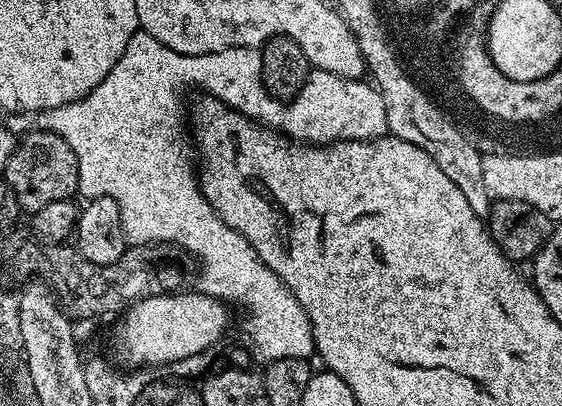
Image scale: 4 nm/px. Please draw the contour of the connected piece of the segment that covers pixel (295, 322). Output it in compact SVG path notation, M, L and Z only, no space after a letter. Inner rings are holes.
M138 31L130 43L126 43L126 51L122 51L118 63L110 67L110 75L106 75L106 79L102 79L94 91L90 91L80 101L35 114L34 125L36 129L49 129L70 143L70 151L74 151L78 159L78 193L81 198L109 197L118 203L125 242L132 245L176 245L196 258L199 292L229 307L241 305L244 308L248 316L248 333L252 336L251 348L257 354L260 352L265 362L287 357L308 359L315 354L316 344L312 338L310 321L298 299L294 299L286 283L282 283L282 279L278 279L278 275L274 275L274 271L270 271L270 267L258 259L258 251L254 251L254 247L250 247L250 243L246 243L238 231L222 223L220 216L202 195L198 169L194 164L194 145L186 128L184 85L201 85L207 96L216 97L236 113L283 133L292 138L293 142L310 145L326 145L333 141L375 141L377 137L385 136L388 133L386 103L380 98L380 90L375 84L317 68L309 72L296 97L274 99L264 88L261 71L260 49L250 45L230 47L226 51L214 51L206 55L182 55L158 43L150 34Z

